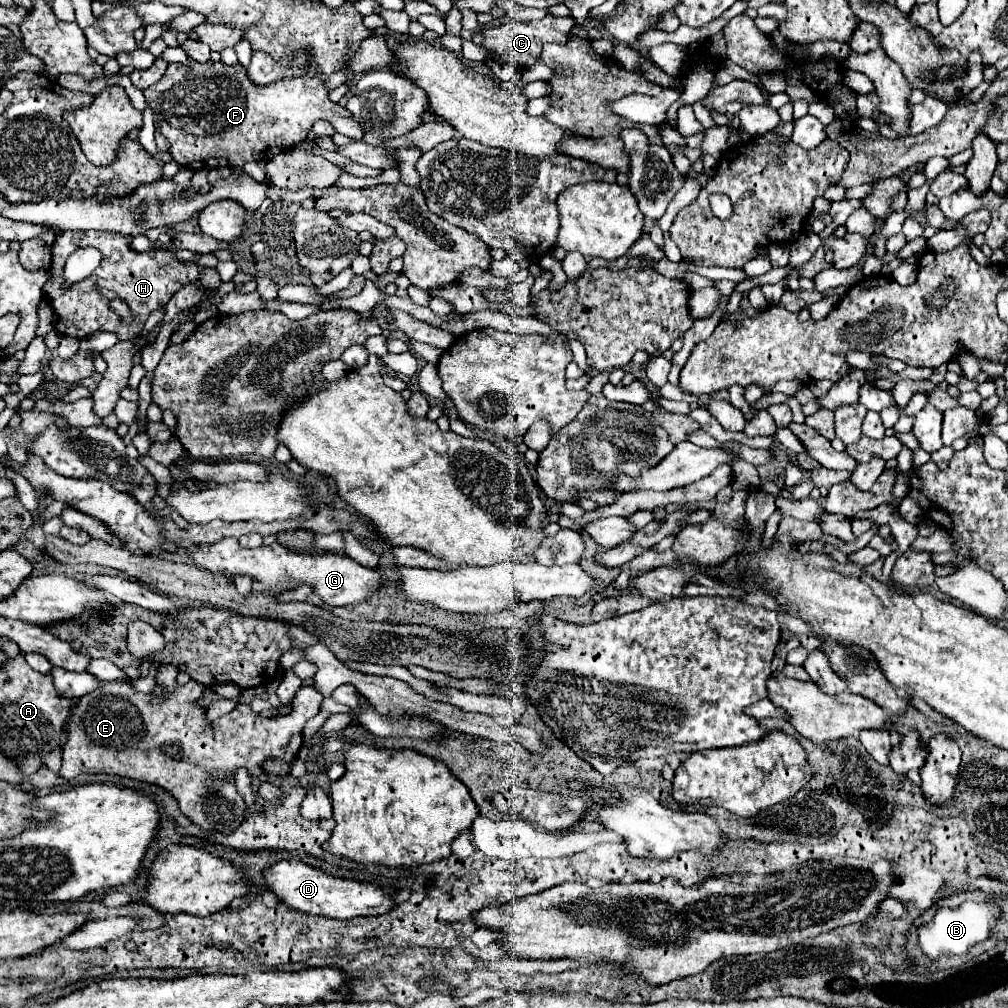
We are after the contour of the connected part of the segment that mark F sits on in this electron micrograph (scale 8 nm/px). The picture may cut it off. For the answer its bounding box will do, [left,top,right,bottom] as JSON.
[144,61,364,171]

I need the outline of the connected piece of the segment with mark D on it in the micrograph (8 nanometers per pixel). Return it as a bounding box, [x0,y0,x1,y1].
[264,859,394,919]

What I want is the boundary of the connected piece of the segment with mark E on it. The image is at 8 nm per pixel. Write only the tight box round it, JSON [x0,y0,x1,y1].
[60,665,324,835]

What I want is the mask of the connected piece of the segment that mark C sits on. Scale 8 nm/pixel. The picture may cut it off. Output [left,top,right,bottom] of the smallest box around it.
[482,15,570,69]

